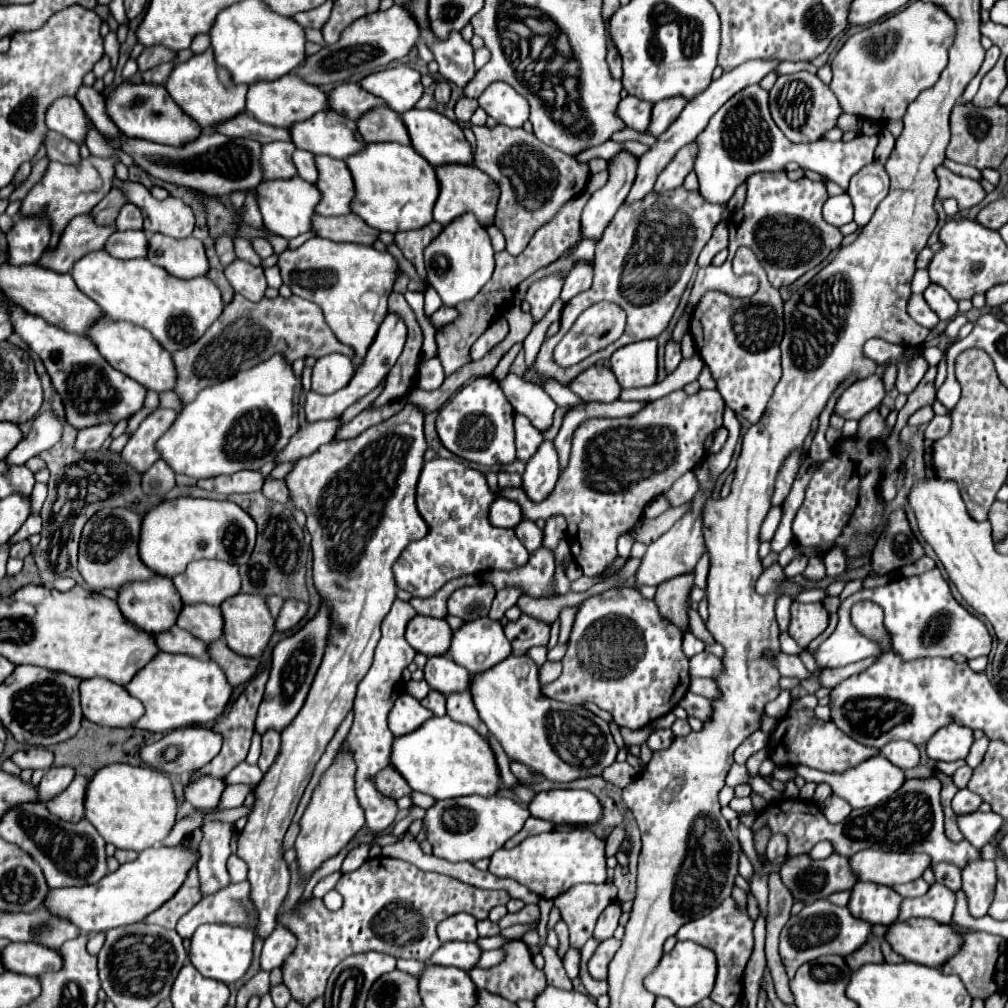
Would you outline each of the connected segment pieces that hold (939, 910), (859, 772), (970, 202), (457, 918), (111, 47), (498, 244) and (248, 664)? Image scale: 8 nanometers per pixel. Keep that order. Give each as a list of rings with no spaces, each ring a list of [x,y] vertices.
[[[935,882],[925,896],[905,898],[901,902],[899,920],[915,916],[915,918],[933,918],[941,924],[949,924],[953,908],[955,908],[955,894],[947,886]]]
[[[873,756],[873,758],[867,758],[865,762],[845,770],[845,772],[821,772],[821,770],[813,770],[813,768],[807,768],[807,766],[793,766],[793,770],[803,776],[807,782],[827,782],[833,790],[833,794],[841,796],[843,800],[847,800],[851,804],[851,808],[865,808],[865,806],[875,806],[877,802],[889,798],[897,788],[901,788],[903,780],[905,780],[905,774],[901,768],[893,766],[887,758],[883,756]]]
[[[939,166],[935,170],[937,180],[939,180],[939,198],[955,198],[959,208],[973,208],[975,204],[979,204],[985,198],[985,190],[977,180],[971,178],[963,178],[953,174],[951,170],[947,170],[945,166]]]
[[[455,914],[449,916],[441,926],[437,926],[437,934],[441,942],[453,942],[453,940],[463,940],[463,942],[475,942],[479,938],[477,934],[477,920],[469,914]]]
[[[113,32],[105,36],[105,54],[109,54],[111,64],[115,66],[117,64],[117,56],[119,56],[119,42],[117,42],[117,36]]]
[[[493,224],[493,226],[487,226],[487,232],[489,232],[489,236],[491,236],[491,244],[493,244],[495,252],[505,250],[505,238],[503,238],[503,234],[497,230],[497,226],[495,226],[495,224]]]
[[[223,640],[209,642],[207,646],[209,646],[209,658],[221,666],[221,670],[225,672],[225,676],[227,676],[227,680],[229,680],[231,686],[243,684],[251,676],[257,674],[259,660],[235,654],[233,650],[227,648],[227,644]]]

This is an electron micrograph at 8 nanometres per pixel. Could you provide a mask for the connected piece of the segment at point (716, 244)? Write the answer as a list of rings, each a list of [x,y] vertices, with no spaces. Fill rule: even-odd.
[[[719,222],[717,228],[713,230],[711,240],[709,240],[709,242],[705,244],[705,248],[701,250],[701,256],[699,256],[697,266],[699,266],[699,268],[709,266],[711,260],[713,260],[713,256],[715,256],[719,250],[723,250],[723,248],[727,248],[727,224],[725,224],[725,222]]]

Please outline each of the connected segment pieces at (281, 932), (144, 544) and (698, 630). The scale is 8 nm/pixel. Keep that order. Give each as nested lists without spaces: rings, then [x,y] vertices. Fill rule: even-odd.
[[[277,926],[275,932],[265,940],[263,952],[261,952],[261,968],[265,972],[271,972],[273,966],[281,966],[285,956],[295,948],[295,936],[285,930],[283,926]]]
[[[181,496],[153,506],[141,520],[139,554],[149,570],[161,576],[185,572],[191,560],[217,558],[231,564],[245,564],[255,546],[257,526],[249,514],[229,500],[207,500]]]
[[[689,608],[689,628],[697,638],[703,640],[706,645],[715,644],[715,640],[711,633],[707,630],[704,621],[701,619],[699,613],[693,608]]]

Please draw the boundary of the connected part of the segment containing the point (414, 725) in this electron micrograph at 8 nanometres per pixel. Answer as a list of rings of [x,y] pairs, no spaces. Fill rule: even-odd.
[[[401,694],[397,698],[397,702],[393,704],[393,710],[389,712],[389,730],[395,736],[409,734],[409,732],[417,730],[423,722],[427,722],[429,716],[433,716],[433,714],[427,708],[423,708],[419,704],[419,700],[415,700],[409,694]]]

